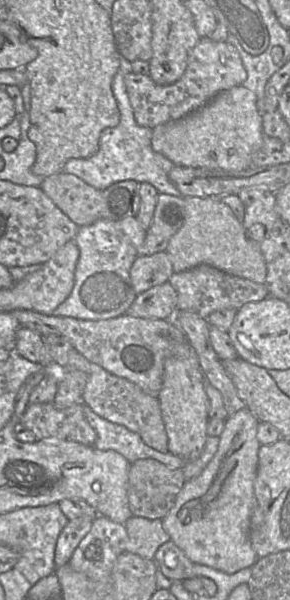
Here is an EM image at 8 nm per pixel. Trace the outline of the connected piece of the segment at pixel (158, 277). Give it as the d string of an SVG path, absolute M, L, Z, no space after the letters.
M167 251L150 256L138 256L132 264L130 278L137 295L148 289L168 282L173 266Z

